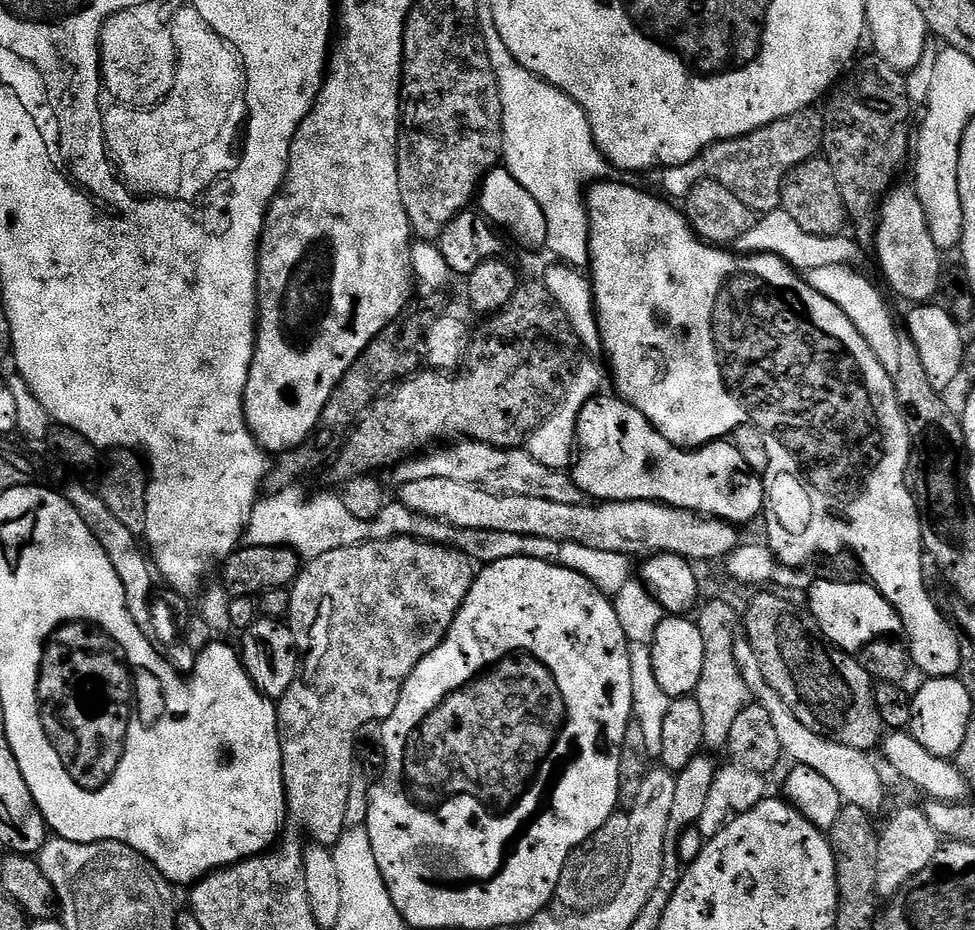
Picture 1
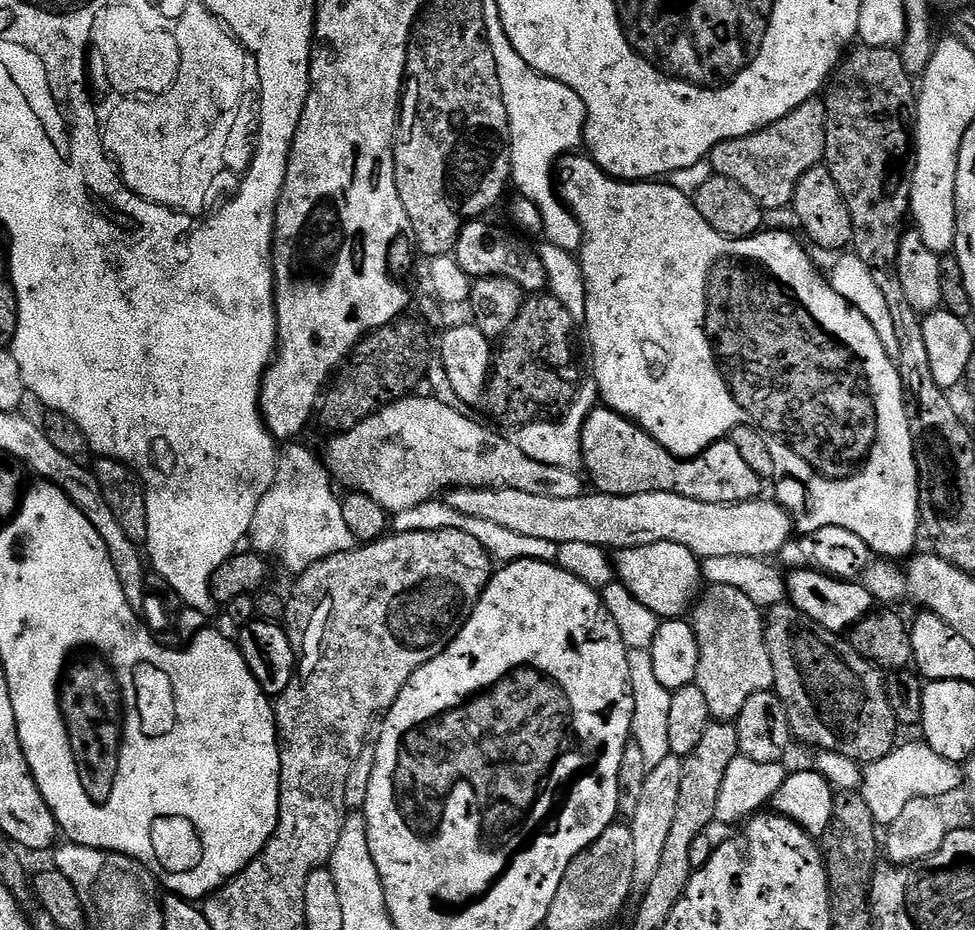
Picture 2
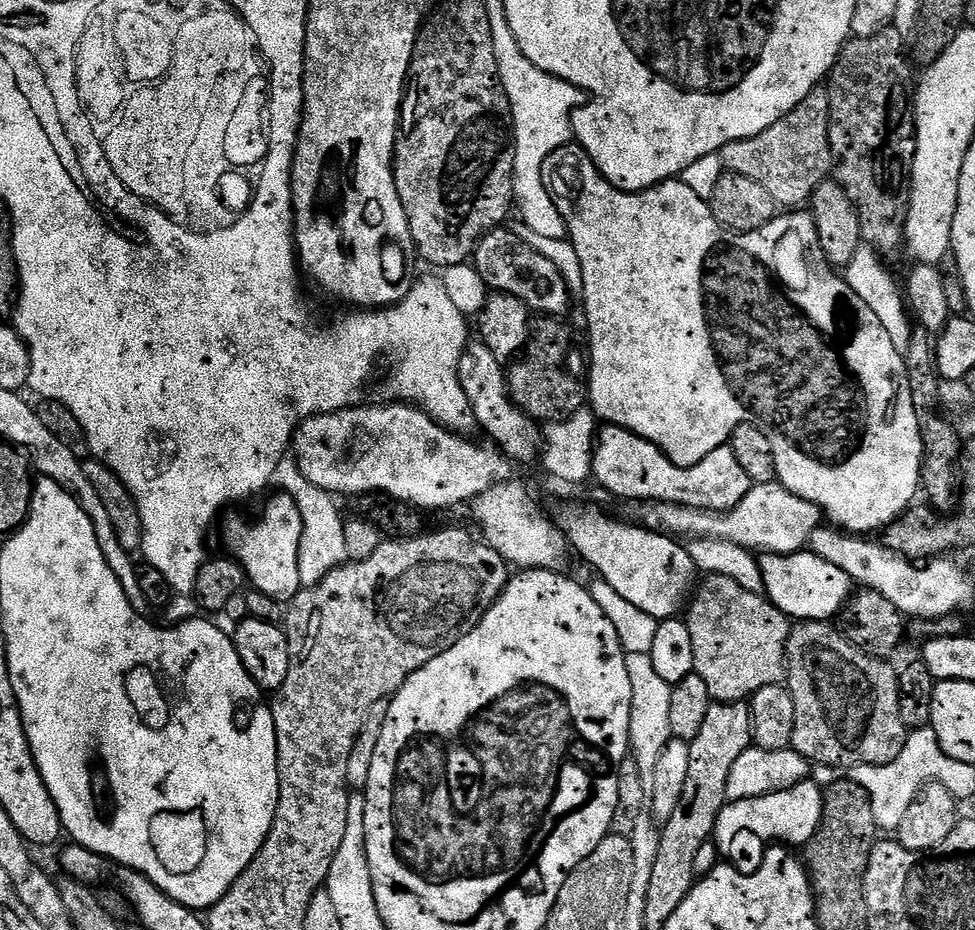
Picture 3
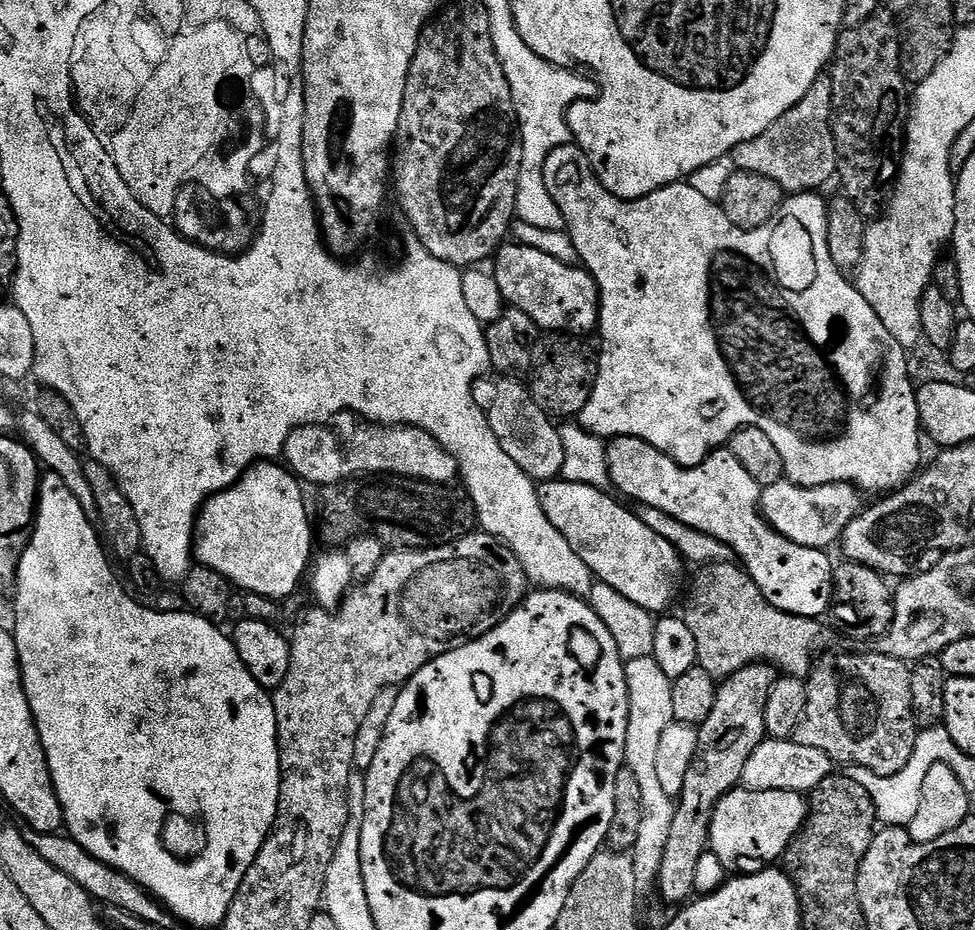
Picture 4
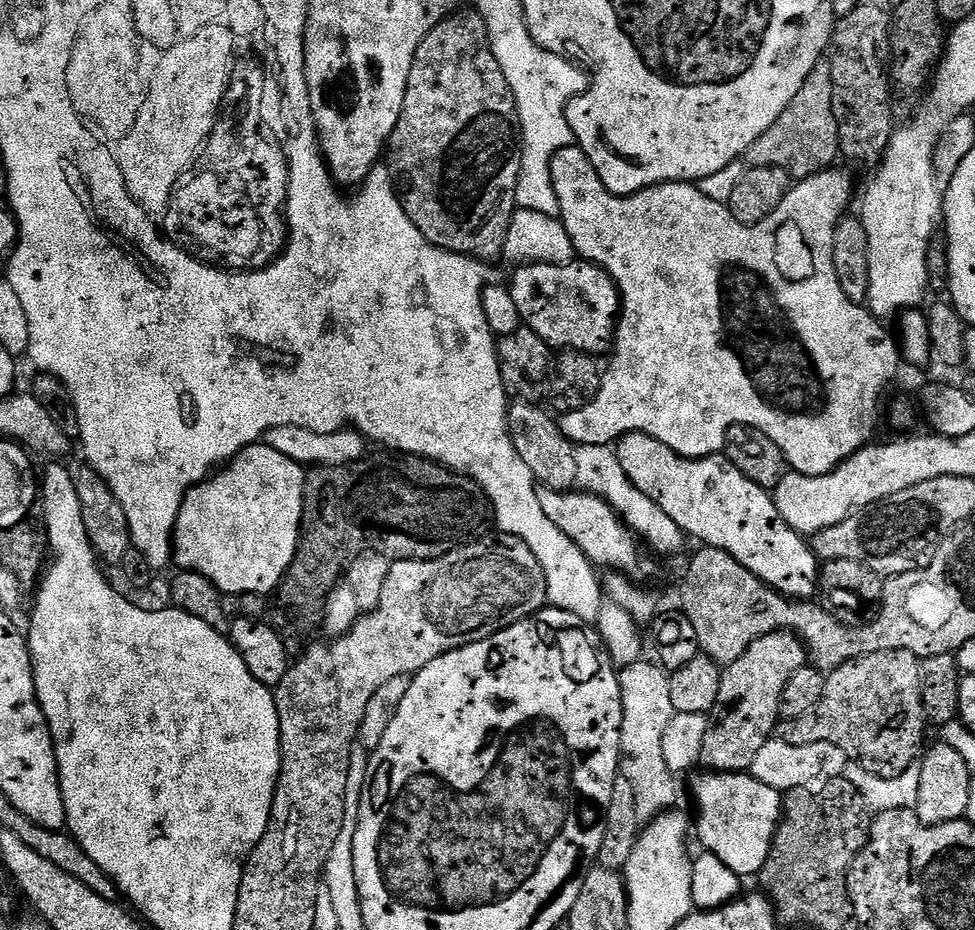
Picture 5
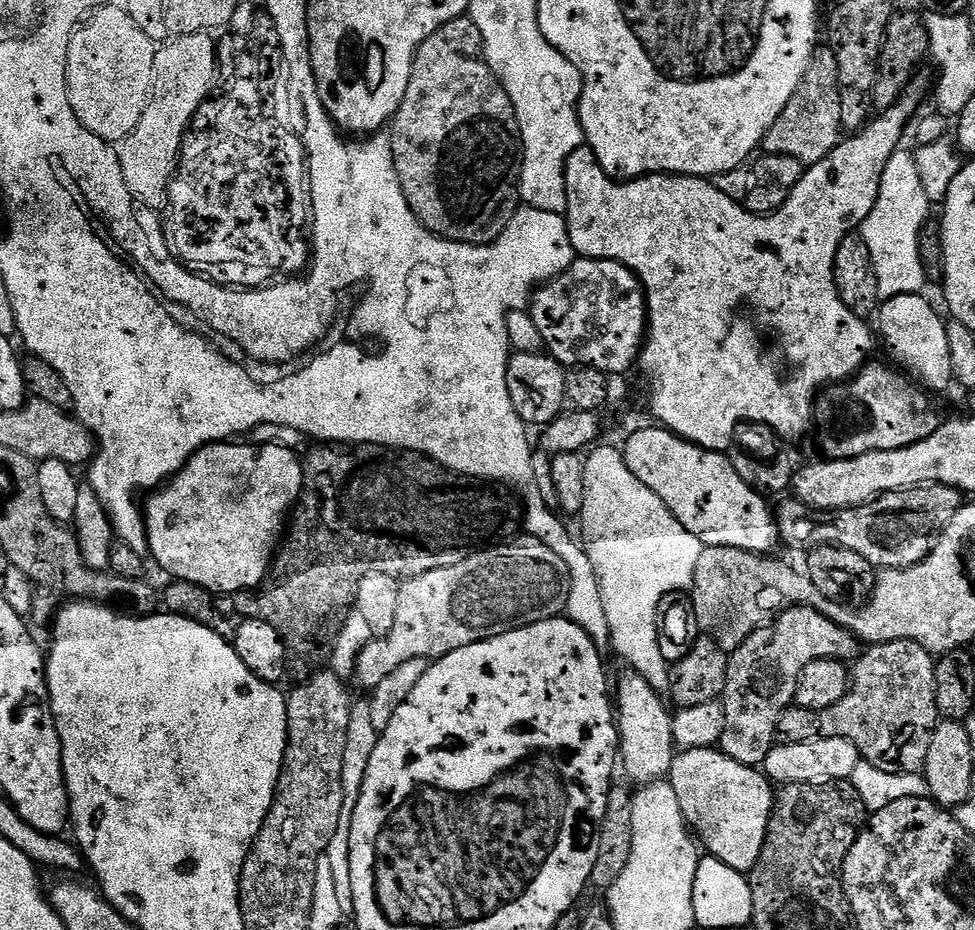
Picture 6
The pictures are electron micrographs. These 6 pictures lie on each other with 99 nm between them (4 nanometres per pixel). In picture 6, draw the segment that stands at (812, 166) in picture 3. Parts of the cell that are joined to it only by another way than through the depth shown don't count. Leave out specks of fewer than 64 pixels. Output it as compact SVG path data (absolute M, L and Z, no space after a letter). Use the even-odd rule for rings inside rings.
M827 46L817 47L812 53L806 66L806 74L802 74L802 82L798 82L798 90L794 90L794 98L786 102L786 110L778 114L778 122L770 126L768 133L764 135L763 151L770 156L789 156L799 164L811 166L822 162L835 148L840 145L842 139L842 94L838 86L838 58L834 58L834 50Z

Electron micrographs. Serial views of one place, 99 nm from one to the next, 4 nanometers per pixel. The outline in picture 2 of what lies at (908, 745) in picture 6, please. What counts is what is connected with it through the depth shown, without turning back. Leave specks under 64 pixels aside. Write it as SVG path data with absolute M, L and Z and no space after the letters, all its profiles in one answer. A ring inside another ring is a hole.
M785 602L767 609L764 641L774 668L774 691L786 706L792 735L799 743L801 740L820 752L837 752L861 766L886 758L897 747L898 725L894 710L890 710L885 673L855 652L843 635L826 630Z

